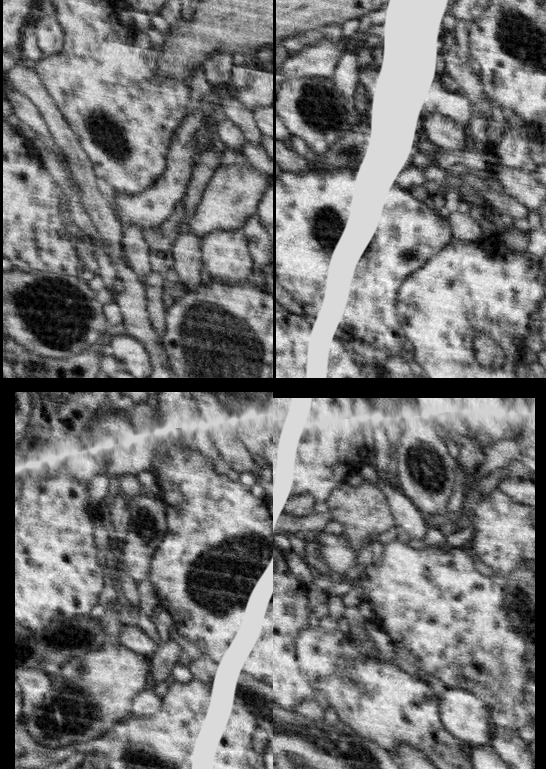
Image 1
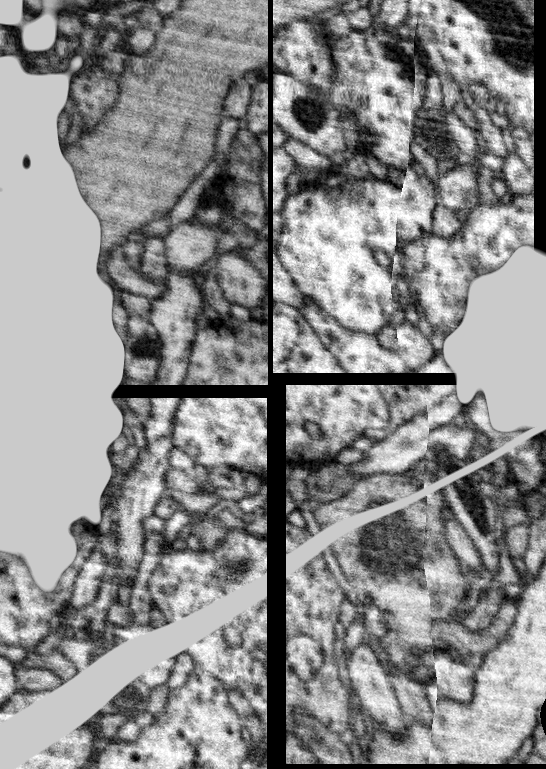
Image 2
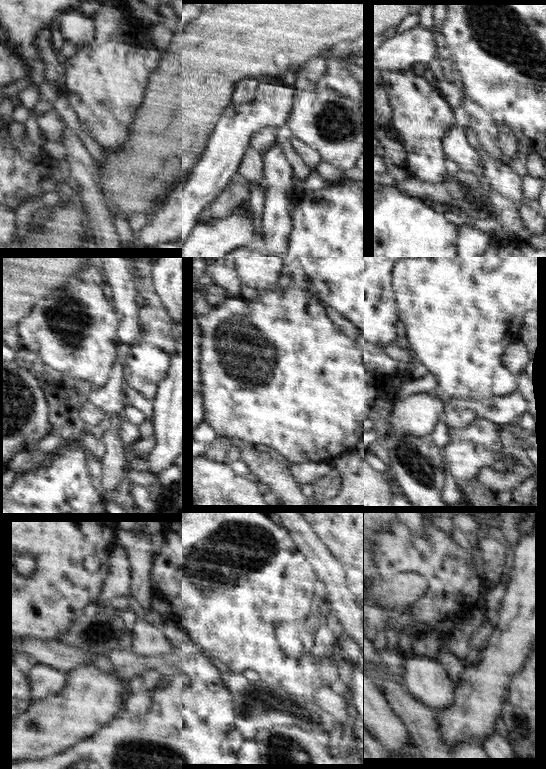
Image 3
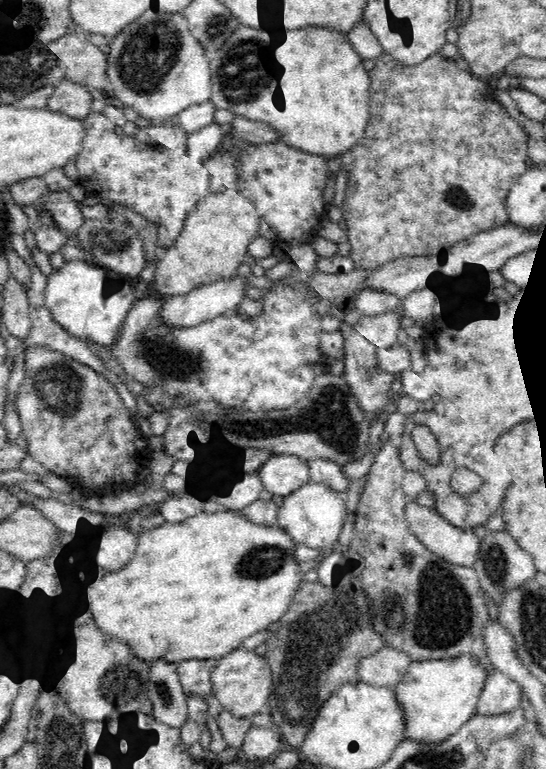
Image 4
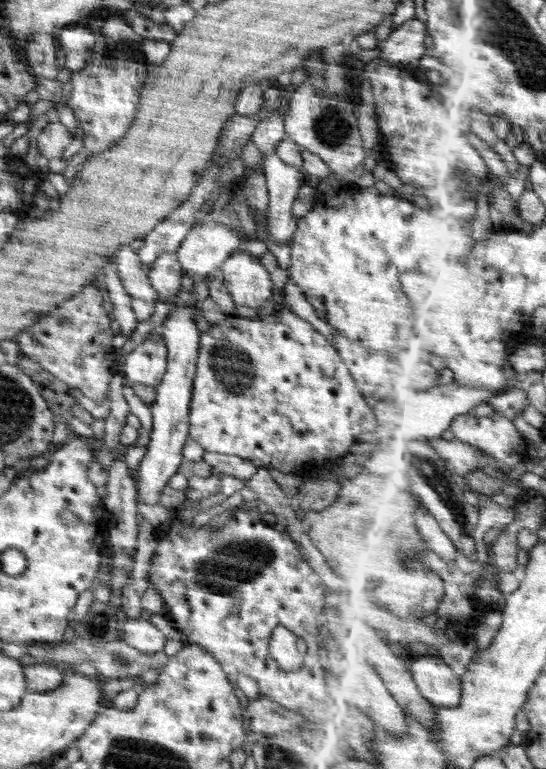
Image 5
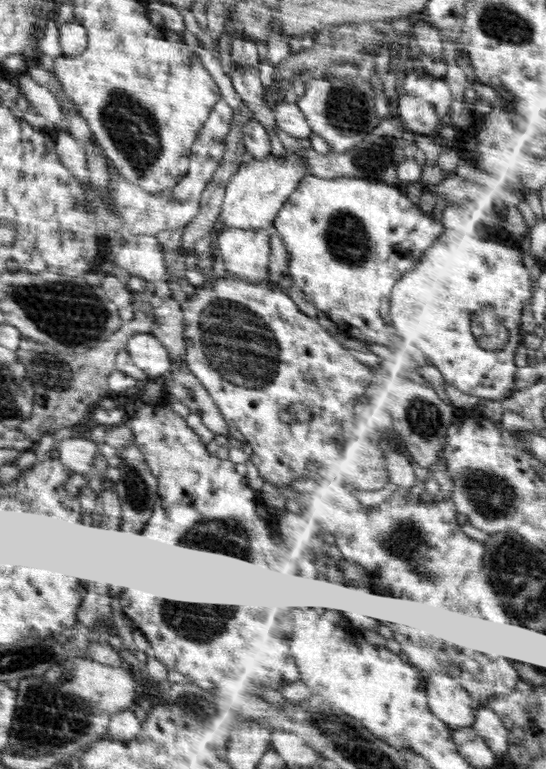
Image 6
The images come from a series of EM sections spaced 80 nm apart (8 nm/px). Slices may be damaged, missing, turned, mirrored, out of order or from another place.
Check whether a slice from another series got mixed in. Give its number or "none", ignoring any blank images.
4

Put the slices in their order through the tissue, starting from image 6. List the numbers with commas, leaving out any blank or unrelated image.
6, 1, 3, 5, 2

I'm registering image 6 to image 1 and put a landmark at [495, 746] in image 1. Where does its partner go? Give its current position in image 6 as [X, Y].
[476, 730]

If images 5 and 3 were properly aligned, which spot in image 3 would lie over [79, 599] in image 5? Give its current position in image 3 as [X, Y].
[91, 601]

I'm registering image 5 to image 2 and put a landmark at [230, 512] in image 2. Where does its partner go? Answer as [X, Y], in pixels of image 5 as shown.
[240, 500]

